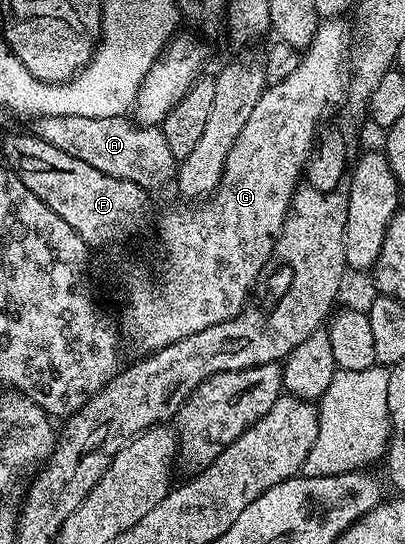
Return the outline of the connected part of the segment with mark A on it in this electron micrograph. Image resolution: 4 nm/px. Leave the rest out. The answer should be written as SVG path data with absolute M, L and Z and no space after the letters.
M75 114L66 116L38 116L32 121L32 135L43 138L43 142L51 142L51 146L63 150L63 154L71 154L71 158L79 158L79 162L87 162L87 166L95 166L95 170L103 170L103 174L111 174L111 178L119 178L127 182L135 182L146 190L161 188L177 175L178 161L171 154L171 146L167 146L167 138L160 127L146 126L134 122L125 116L115 118L79 118Z

